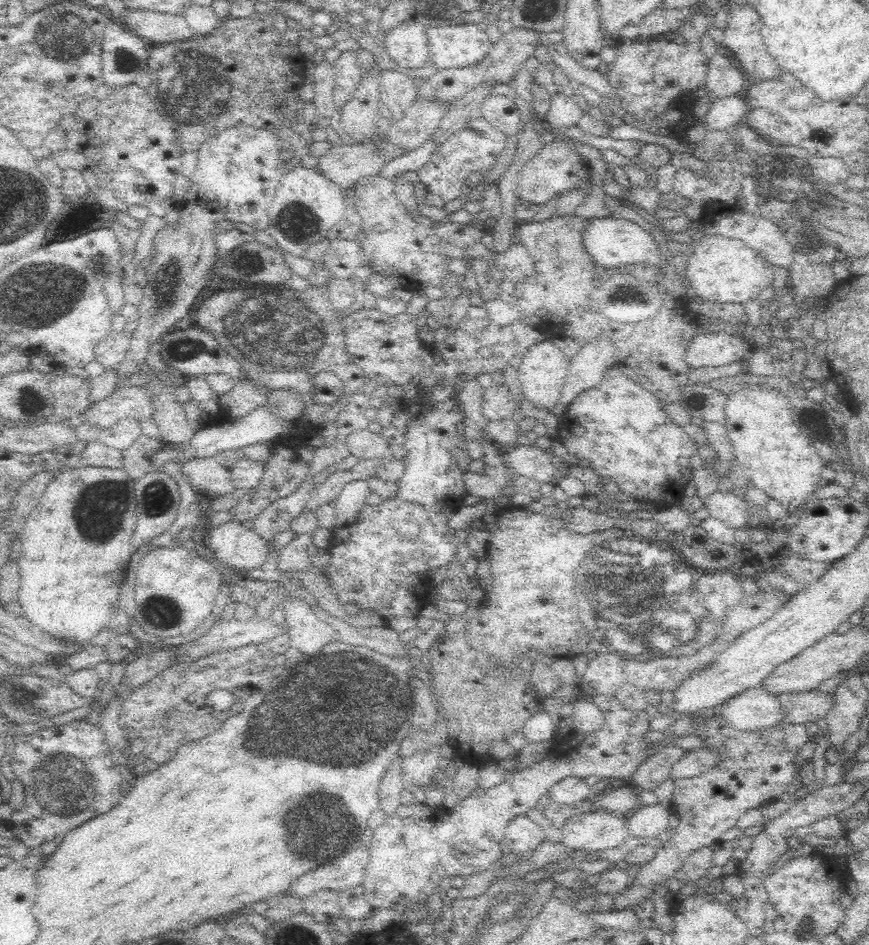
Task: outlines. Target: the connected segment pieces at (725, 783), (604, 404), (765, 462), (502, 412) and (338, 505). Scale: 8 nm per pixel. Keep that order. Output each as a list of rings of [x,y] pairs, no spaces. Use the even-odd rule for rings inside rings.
[[[709,710],[702,711],[699,714],[699,726],[693,731],[695,735],[703,738],[706,746],[714,746],[720,751],[721,763],[700,776],[694,776],[686,779],[674,779],[674,789],[672,791],[671,812],[679,818],[678,826],[672,831],[673,835],[665,842],[662,842],[660,848],[655,849],[656,856],[651,862],[641,869],[625,889],[613,900],[612,910],[624,911],[626,909],[636,908],[636,904],[650,900],[654,893],[653,888],[660,882],[660,876],[656,874],[675,874],[680,870],[686,857],[702,848],[703,846],[712,846],[716,842],[721,842],[724,832],[730,830],[736,824],[736,820],[752,808],[760,808],[762,804],[776,800],[780,795],[790,788],[794,781],[795,768],[794,760],[798,752],[793,752],[786,748],[782,728],[773,727],[772,729],[762,729],[756,731],[736,731],[722,716],[713,716]]]
[[[614,366],[605,374],[597,388],[591,389],[588,394],[580,394],[576,402],[568,406],[568,414],[560,418],[560,426],[557,426],[555,436],[569,454],[589,460],[603,486],[616,482],[622,495],[639,501],[641,508],[655,511],[667,506],[672,507],[682,499],[684,488],[692,480],[694,467],[690,468],[690,456],[696,452],[696,443],[690,440],[682,425],[676,424],[668,417],[663,407],[660,398],[644,389],[631,373]],[[638,440],[662,440],[662,446],[658,448],[658,444],[644,444]]]
[[[742,386],[727,396],[724,425],[733,458],[743,470],[747,483],[764,490],[781,504],[788,518],[796,508],[819,489],[818,480],[826,464],[820,458],[808,435],[794,422],[787,398],[778,391],[760,386]]]
[[[497,383],[490,384],[485,388],[484,403],[481,404],[482,414],[487,422],[510,419],[517,408],[517,400],[515,396],[511,396],[510,388]]]
[[[365,478],[341,486],[339,495],[334,498],[335,522],[332,533],[338,532],[338,530],[342,530],[342,528],[346,528],[358,520],[366,497],[370,492]]]

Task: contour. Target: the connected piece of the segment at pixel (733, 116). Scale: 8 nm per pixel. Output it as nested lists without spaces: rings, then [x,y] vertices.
[[[736,94],[718,99],[710,108],[710,112],[701,119],[695,120],[708,131],[724,131],[728,127],[742,124],[748,112],[748,104],[743,95]]]

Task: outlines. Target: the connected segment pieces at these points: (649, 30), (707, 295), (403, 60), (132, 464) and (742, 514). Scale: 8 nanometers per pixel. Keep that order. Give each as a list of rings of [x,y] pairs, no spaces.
[[[660,6],[642,18],[639,24],[639,37],[648,39],[650,36],[672,33],[679,30],[686,19],[687,16],[682,9],[672,10]]]
[[[704,235],[696,238],[694,252],[687,260],[684,276],[690,281],[696,296],[708,302],[740,304],[760,294],[768,282],[775,281],[775,265],[760,253],[749,248],[742,240],[721,235]]]
[[[402,21],[385,34],[386,52],[402,68],[422,68],[428,60],[428,40],[425,26],[414,21]]]
[[[140,434],[134,444],[123,450],[122,470],[134,481],[151,471],[150,456],[161,448],[162,442]]]
[[[717,490],[710,494],[703,504],[712,518],[722,520],[728,528],[736,531],[749,527],[747,520],[752,511],[745,498],[734,495],[731,490]]]

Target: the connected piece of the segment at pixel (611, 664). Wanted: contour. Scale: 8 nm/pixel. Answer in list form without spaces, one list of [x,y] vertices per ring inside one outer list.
[[[600,653],[589,660],[578,682],[578,691],[590,698],[593,695],[611,695],[624,684],[624,660],[614,654]]]

